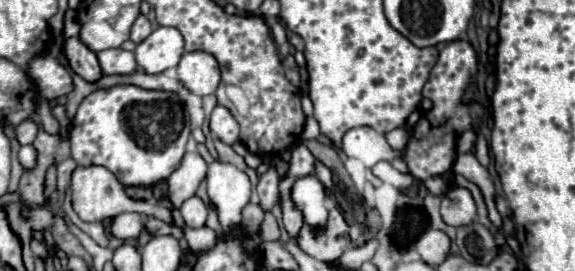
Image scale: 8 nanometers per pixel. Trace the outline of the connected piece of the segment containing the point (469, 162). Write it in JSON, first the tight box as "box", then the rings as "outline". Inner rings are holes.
{"box":[451,152,503,228],"outline":[[[467,152],[467,154],[457,154],[457,158],[455,158],[451,170],[457,172],[457,174],[461,174],[461,176],[465,176],[465,178],[471,180],[471,182],[475,182],[475,184],[481,188],[488,208],[489,219],[496,227],[501,228],[503,218],[499,216],[499,212],[497,208],[495,208],[496,190],[493,188],[493,182],[491,182],[491,176],[489,176],[487,168],[483,168],[483,166],[477,162],[477,158],[475,158],[471,152]]]}

